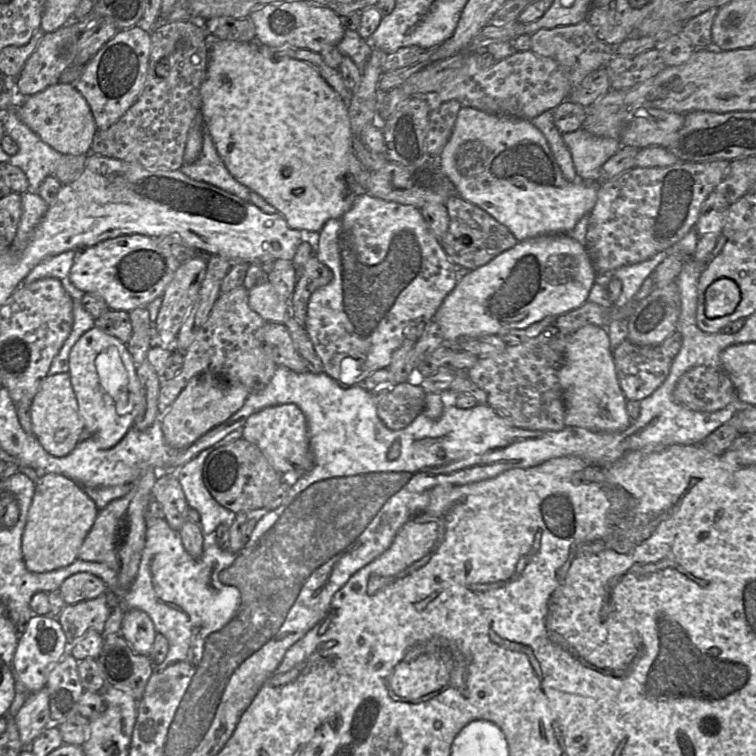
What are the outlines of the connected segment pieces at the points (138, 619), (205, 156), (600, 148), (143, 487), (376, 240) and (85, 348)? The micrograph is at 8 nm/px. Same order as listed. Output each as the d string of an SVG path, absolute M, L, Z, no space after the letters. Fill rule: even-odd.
M131 609L124 613L120 635L135 652L149 657L157 632L147 613Z
M204 131L199 158L194 163L184 163L179 170L194 180L211 184L244 201L249 201L251 190L229 173L206 131Z
M584 129L562 133L568 147L578 179L597 183L603 164L622 147L619 139L592 135Z
M154 468L146 469L133 482L131 490L123 497L113 500L99 510L97 518L86 536L78 553L84 561L99 562L113 569L122 589L128 589L134 582L140 566L146 543L146 512L152 500L152 489L159 476Z
M368 193L357 194L351 208L340 218L329 219L314 236L309 236L315 243L315 255L333 273L330 283L316 289L310 296L304 329L311 339L315 352L323 363L323 373L336 380L342 387L361 384L376 370L388 368L393 352L398 349L405 339L417 342L426 325L433 319L446 296L455 288L459 281L456 265L448 258L439 239L429 229L421 211L411 205L403 205L385 201Z
M92 327L72 347L68 374L85 428L100 448L112 448L133 427L138 414L135 395L141 383L126 344Z

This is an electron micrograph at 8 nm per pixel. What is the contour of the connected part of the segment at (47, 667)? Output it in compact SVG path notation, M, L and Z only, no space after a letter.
M34 615L19 637L13 665L20 682L29 693L36 693L46 685L48 675L69 651L69 644L58 618L51 615Z

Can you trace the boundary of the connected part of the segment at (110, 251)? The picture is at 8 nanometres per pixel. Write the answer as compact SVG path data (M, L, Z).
M140 234L121 235L75 250L69 272L71 283L84 293L100 296L110 310L130 312L162 297L180 264L168 246Z

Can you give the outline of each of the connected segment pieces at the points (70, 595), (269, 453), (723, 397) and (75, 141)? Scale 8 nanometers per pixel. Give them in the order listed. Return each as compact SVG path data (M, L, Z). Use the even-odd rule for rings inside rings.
M80 572L68 577L59 588L67 605L94 599L108 591L105 582L87 572Z
M295 404L266 407L252 414L242 427L242 437L255 444L283 476L302 476L313 468L305 415Z
M700 365L677 381L673 396L679 404L700 412L715 412L739 401L735 386L723 368Z
M57 82L44 90L15 102L13 109L18 117L43 142L62 155L88 155L93 137L98 130L91 109L73 84Z

